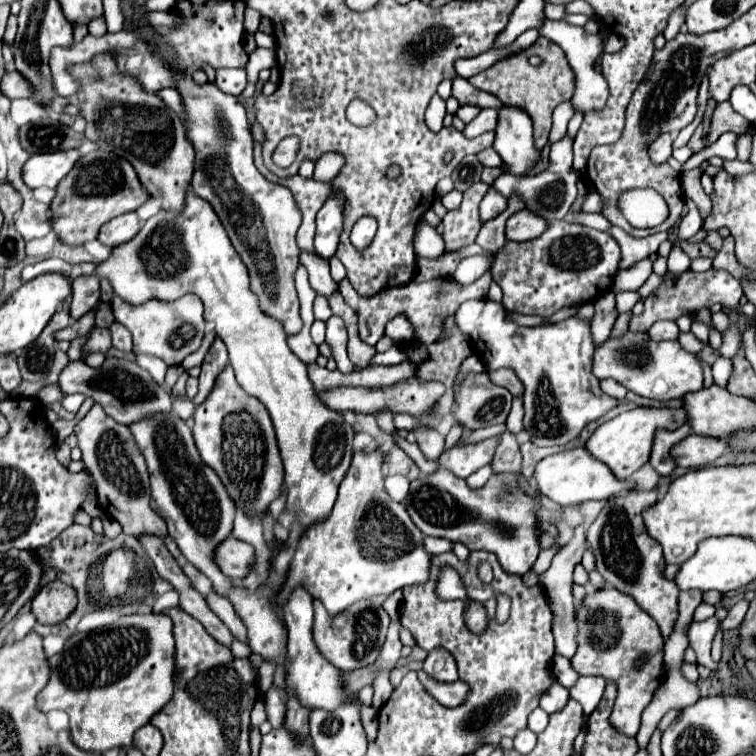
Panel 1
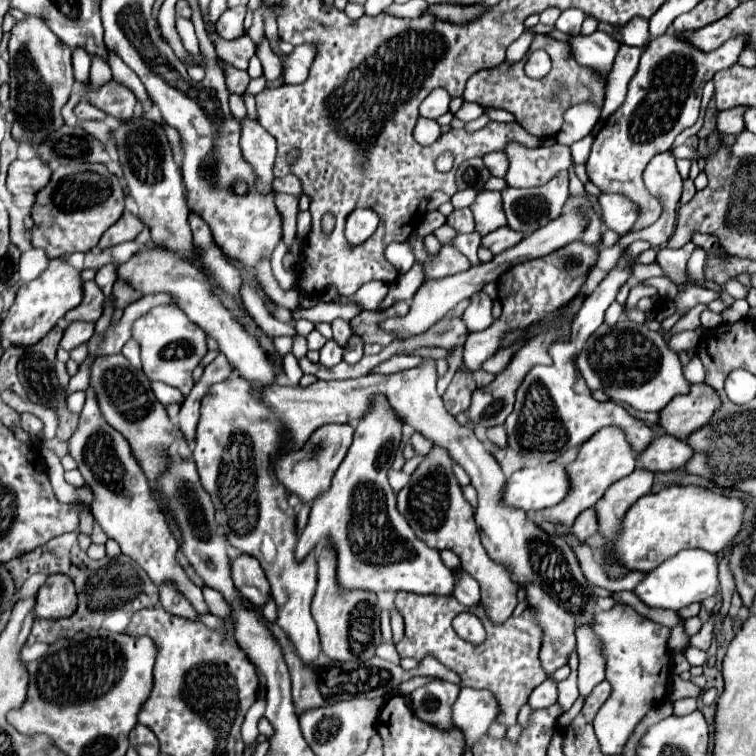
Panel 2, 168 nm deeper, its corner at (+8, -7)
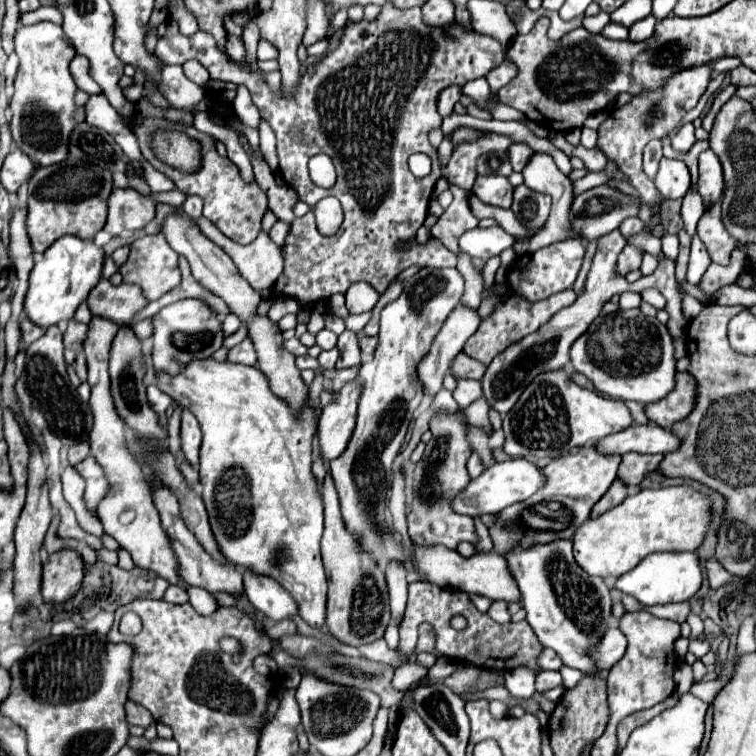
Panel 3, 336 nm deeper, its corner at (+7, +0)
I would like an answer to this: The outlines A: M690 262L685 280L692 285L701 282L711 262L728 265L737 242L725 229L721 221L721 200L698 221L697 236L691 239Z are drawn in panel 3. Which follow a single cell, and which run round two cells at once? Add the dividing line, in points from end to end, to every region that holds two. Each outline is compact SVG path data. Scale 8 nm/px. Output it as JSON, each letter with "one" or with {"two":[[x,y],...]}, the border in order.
{"A":{"two":[[696,236],[701,240],[711,261]]}}

